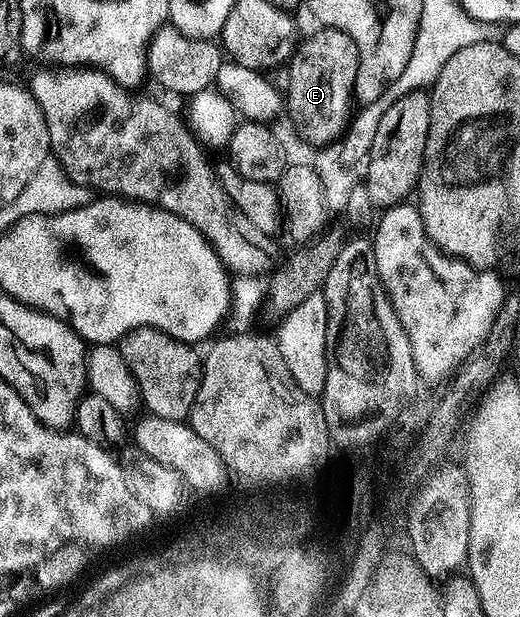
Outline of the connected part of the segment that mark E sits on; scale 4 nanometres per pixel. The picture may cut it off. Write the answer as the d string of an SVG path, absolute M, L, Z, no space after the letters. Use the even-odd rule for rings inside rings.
M316 27L312 36L298 41L297 47L291 54L289 63L286 65L287 90L285 88L285 112L291 115L295 128L299 131L298 139L314 146L324 146L336 143L347 124L347 115L353 105L353 93L355 90L355 75L359 69L359 51L355 43L336 28Z

